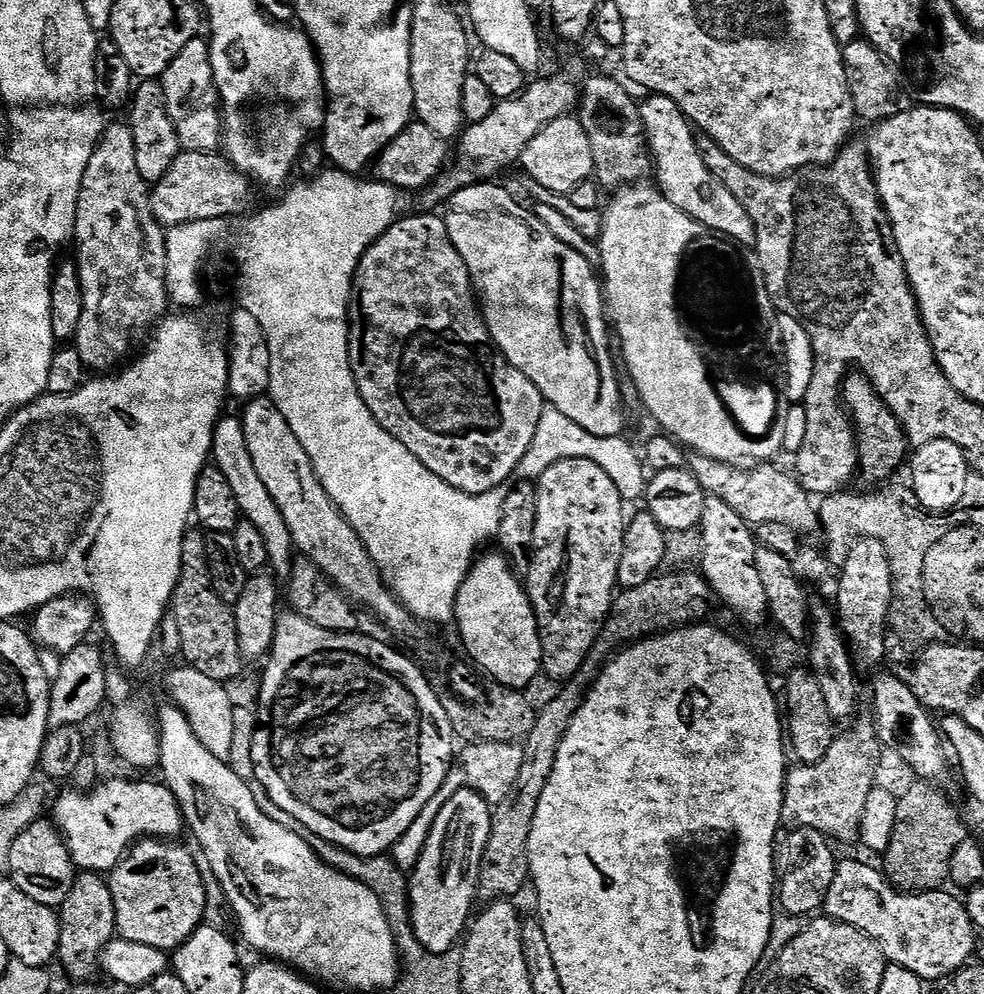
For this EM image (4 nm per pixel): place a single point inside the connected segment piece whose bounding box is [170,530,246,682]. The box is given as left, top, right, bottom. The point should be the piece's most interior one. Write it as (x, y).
(207, 623)

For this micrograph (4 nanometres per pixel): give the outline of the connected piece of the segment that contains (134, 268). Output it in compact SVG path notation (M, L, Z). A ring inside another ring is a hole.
M109 123L105 127L104 134L100 137L100 145L90 158L90 166L86 166L82 190L78 194L75 244L74 263L80 274L85 309L82 310L74 346L80 351L85 369L92 371L93 368L93 373L104 374L123 365L133 355L132 343L142 339L147 332L149 335L154 326L170 312L168 236L156 221L156 215L152 213L150 184L142 178L142 174L138 174L134 134L127 123Z

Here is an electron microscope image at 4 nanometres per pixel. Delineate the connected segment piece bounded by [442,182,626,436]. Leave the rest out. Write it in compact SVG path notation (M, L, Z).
M477 182L471 184L469 188L458 190L446 202L442 215L446 222L446 230L450 234L450 242L454 242L458 254L462 254L462 262L466 262L468 267L480 310L483 312L484 321L490 330L490 338L496 343L498 351L510 362L510 366L514 366L519 372L526 374L526 378L530 378L530 382L534 382L534 386L543 394L545 401L551 407L562 410L562 414L566 414L566 418L578 422L578 426L582 426L582 430L590 430L590 434L598 434L599 436L621 435L625 431L623 429L624 416L626 417L624 400L620 396L621 377L616 376L616 364L612 361L612 348L608 345L610 324L606 319L606 296L602 291L602 284L598 279L598 272L594 265L586 262L586 258L582 258L582 254L578 254L578 250L559 241L542 221L533 215L528 208L524 209L518 201L512 200L509 202L508 208L503 208L500 205L500 188L496 182Z

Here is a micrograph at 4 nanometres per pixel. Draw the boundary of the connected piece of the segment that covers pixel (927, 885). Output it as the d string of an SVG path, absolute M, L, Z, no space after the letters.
M918 782L896 801L896 821L890 846L882 854L882 871L902 892L935 892L949 883L950 858L966 838L964 820L943 787Z

